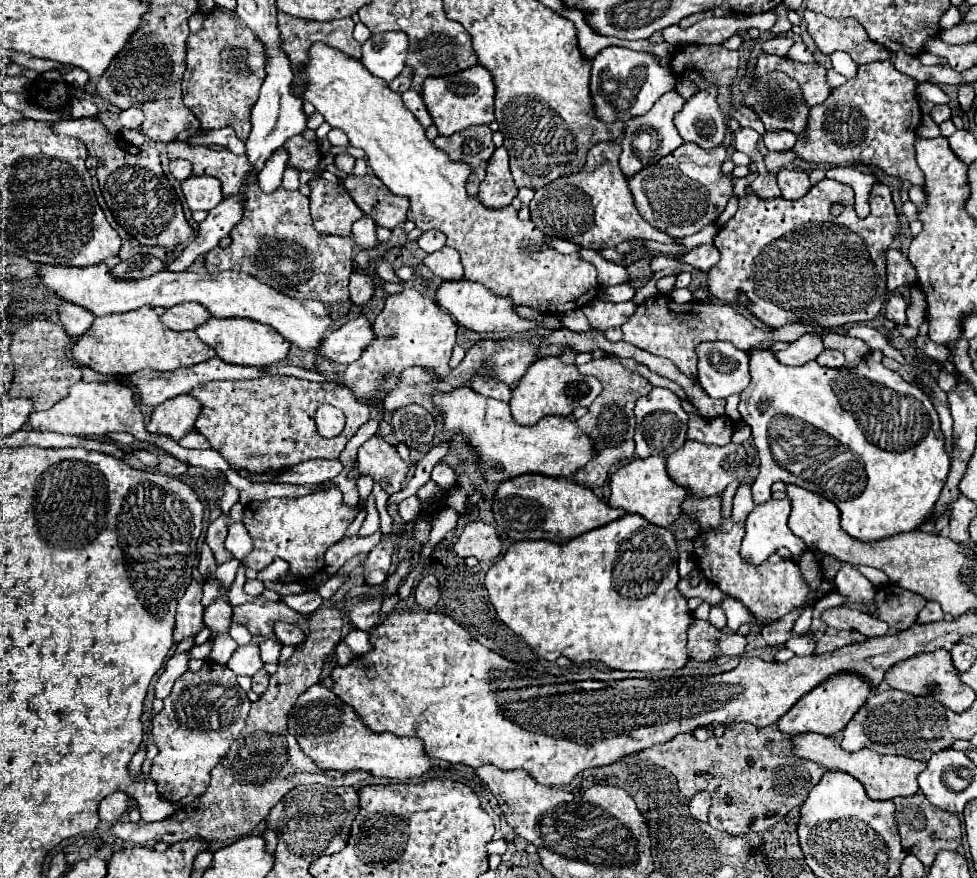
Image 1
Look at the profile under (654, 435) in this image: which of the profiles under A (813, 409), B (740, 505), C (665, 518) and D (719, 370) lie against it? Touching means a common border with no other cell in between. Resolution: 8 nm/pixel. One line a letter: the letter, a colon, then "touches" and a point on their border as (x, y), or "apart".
A: apart
B: apart
C: touches (651, 455)
D: apart

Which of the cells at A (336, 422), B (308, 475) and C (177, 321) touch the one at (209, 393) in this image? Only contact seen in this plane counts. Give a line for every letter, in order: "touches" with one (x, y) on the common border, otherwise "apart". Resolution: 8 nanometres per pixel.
A: touches (334, 407)
B: touches (303, 461)
C: apart

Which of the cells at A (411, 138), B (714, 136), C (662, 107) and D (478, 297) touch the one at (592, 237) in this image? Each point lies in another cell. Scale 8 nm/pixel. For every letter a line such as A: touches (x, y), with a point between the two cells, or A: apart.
A: touches (538, 228)
B: apart
C: touches (618, 162)
D: apart

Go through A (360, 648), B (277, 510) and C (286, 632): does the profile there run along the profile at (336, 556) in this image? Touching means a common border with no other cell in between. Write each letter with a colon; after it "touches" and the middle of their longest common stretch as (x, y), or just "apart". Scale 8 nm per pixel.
A: apart
B: touches (327, 549)
C: apart

